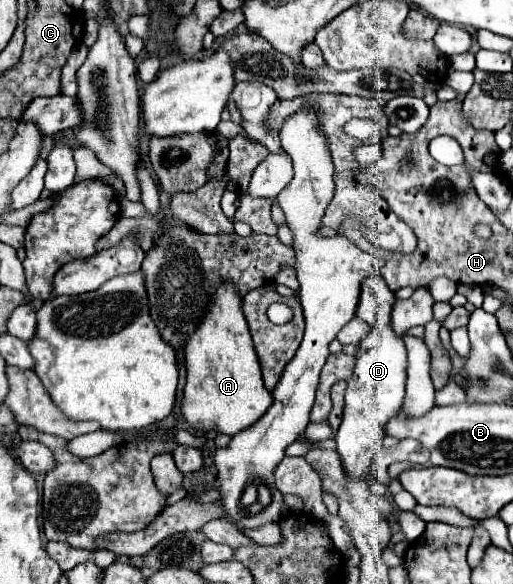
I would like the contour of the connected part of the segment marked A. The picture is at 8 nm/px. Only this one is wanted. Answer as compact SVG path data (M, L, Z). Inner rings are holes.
M222 285L206 315L202 327L186 345L188 375L182 397L182 417L198 435L216 431L234 437L256 423L272 407L274 397L262 381L252 335L242 313L242 299L238 299L234 287Z

